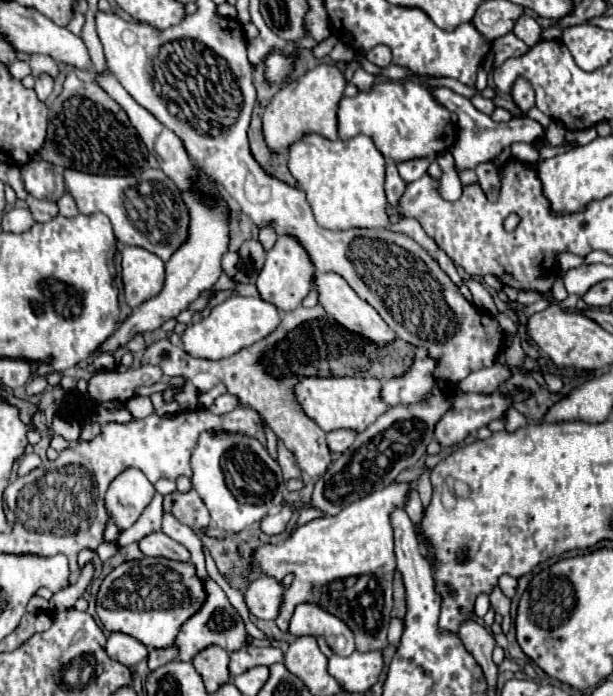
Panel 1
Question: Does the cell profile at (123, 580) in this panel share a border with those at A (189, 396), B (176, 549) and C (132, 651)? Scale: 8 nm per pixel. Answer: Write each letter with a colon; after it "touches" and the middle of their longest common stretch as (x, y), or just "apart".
A: apart
B: touches (166, 558)
C: touches (131, 636)

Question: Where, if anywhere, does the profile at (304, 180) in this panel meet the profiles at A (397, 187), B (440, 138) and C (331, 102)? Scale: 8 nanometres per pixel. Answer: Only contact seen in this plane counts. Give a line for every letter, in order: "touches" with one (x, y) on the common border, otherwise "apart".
A: touches (384, 182)
B: touches (369, 138)
C: touches (312, 132)

